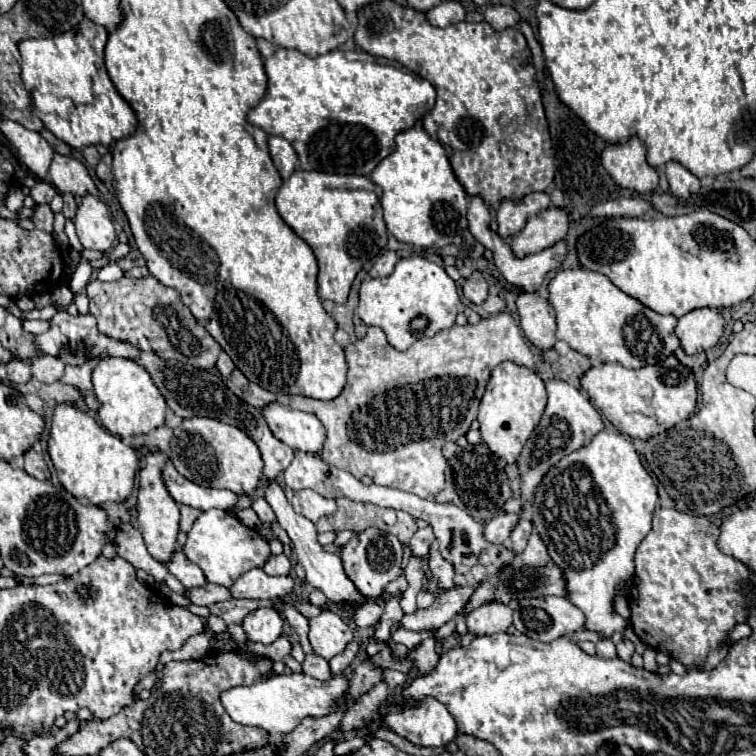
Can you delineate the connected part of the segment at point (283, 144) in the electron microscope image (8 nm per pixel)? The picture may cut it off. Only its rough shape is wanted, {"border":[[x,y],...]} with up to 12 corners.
{"border":[[268,136],[282,180],[298,168],[298,154],[280,136]]}

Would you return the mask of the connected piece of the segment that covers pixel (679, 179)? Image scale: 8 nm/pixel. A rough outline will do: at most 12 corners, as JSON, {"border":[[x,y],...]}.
{"border":[[678,162],[666,164],[670,192],[682,200],[700,180]]}

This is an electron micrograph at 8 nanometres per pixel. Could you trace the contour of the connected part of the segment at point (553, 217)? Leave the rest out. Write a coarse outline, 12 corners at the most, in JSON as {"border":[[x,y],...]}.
{"border":[[558,206],[530,216],[512,238],[524,256],[564,240],[568,212]]}

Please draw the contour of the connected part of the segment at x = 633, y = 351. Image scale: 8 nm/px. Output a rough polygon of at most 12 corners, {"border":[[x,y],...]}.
{"border":[[598,272],[550,282],[556,338],[584,356],[644,368],[680,346]]}

